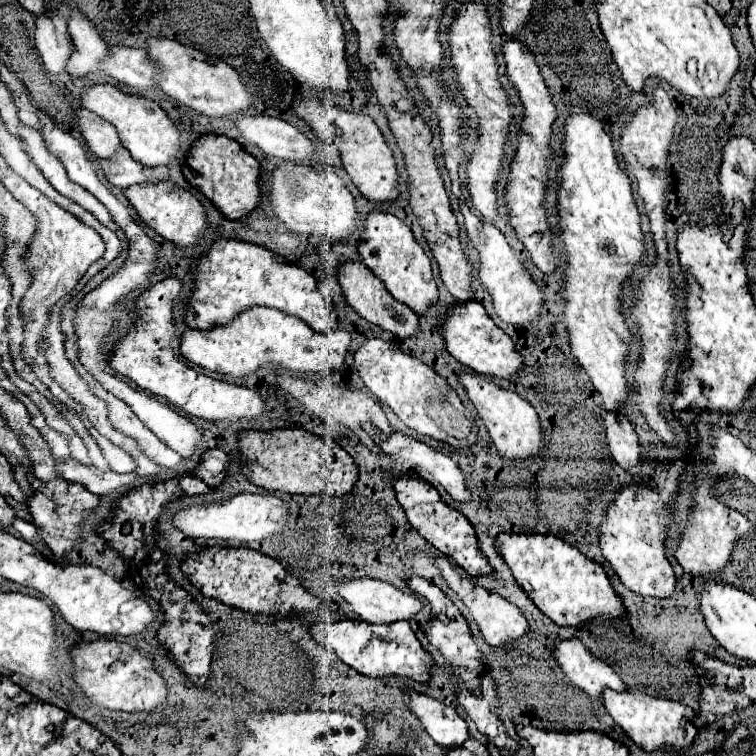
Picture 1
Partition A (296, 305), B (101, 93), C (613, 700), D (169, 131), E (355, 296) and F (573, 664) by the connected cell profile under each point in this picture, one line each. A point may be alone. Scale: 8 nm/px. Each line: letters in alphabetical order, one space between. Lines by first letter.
A
B D
C
E
F

